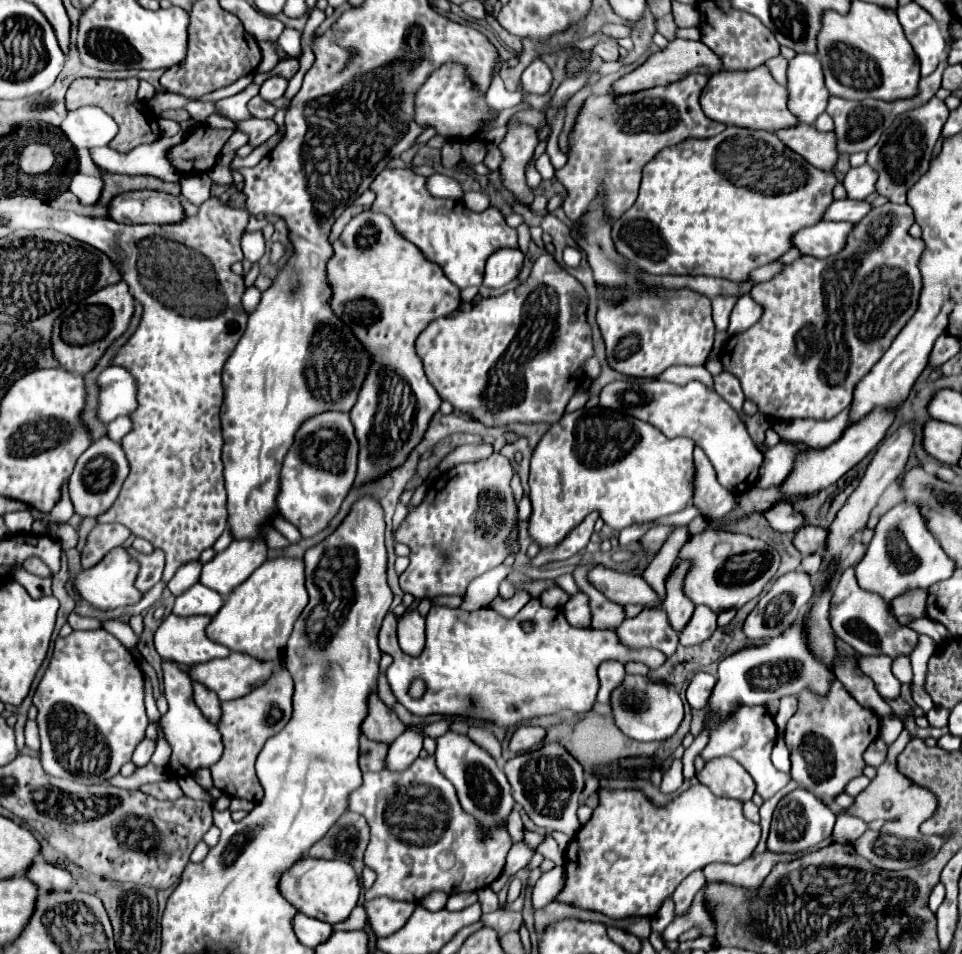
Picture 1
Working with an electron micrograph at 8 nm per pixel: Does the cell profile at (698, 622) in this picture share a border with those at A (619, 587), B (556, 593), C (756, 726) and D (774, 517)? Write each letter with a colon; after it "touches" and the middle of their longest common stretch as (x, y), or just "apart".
A: apart
B: apart
C: apart
D: apart

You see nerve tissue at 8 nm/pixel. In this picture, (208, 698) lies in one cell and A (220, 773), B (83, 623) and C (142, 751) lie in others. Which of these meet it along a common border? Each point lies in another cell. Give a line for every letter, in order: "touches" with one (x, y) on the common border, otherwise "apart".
A: touches (220, 713)
B: apart
C: apart

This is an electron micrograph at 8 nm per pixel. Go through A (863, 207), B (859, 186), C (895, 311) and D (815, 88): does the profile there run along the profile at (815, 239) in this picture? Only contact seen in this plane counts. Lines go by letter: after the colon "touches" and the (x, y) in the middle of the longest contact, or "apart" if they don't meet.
A: touches (839, 221)
B: apart
C: touches (837, 252)
D: apart

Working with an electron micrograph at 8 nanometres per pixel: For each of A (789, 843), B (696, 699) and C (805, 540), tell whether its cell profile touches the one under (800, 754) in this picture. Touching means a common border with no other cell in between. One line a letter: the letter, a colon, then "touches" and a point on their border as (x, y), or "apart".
A: touches (815, 797)
B: apart
C: apart

